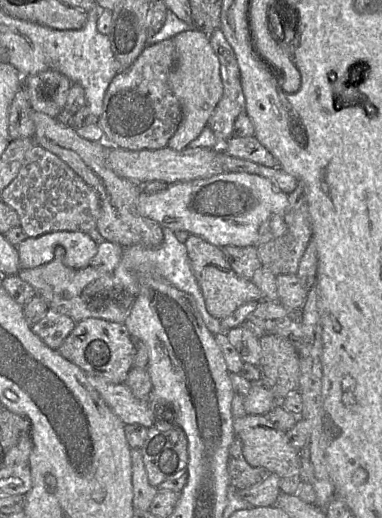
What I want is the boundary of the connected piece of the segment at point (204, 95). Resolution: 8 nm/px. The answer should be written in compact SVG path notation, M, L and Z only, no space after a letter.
M191 28L175 35L172 39L176 57L169 75L169 84L181 104L182 119L174 135L170 138L168 147L183 150L190 147L190 143L208 126L209 119L223 96L223 83L220 62L211 47L208 34Z

